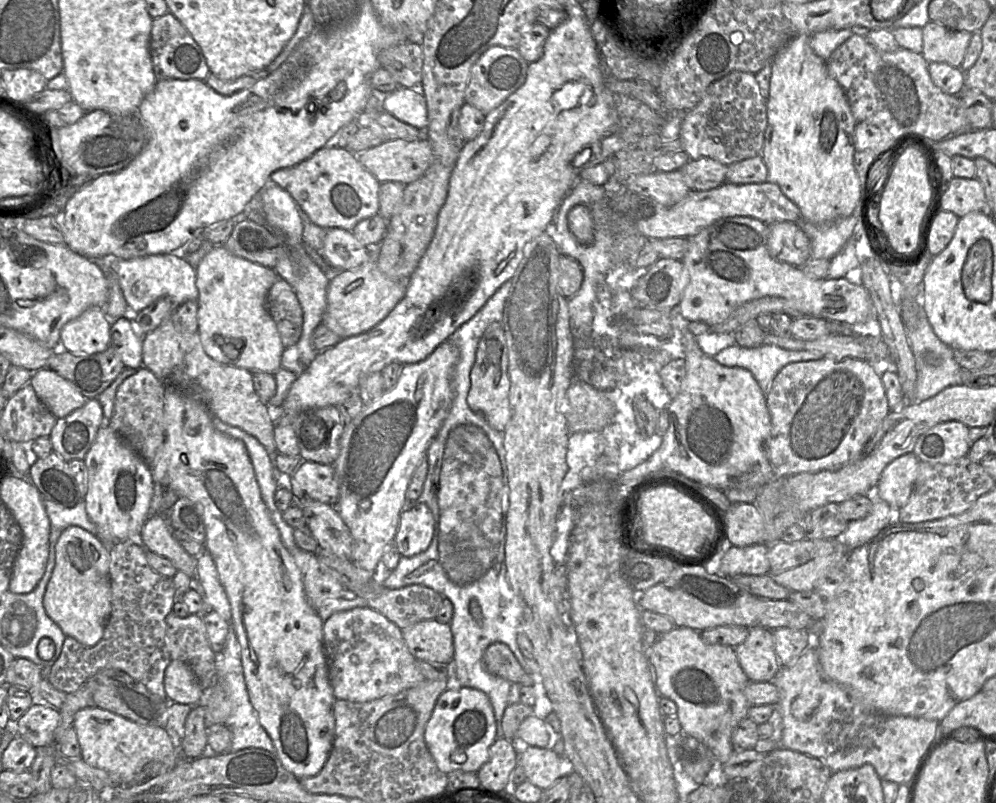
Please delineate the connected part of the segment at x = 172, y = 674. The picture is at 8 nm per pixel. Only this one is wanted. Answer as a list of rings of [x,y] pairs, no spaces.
[[[171,660],[164,674],[164,689],[169,702],[193,707],[200,703],[205,688],[186,663]]]

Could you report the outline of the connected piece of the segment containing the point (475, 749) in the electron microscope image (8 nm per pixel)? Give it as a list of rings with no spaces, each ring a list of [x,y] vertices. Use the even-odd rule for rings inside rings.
[[[449,686],[437,699],[436,704],[434,706],[434,709],[432,711],[432,714],[425,726],[424,731],[424,741],[426,743],[426,746],[431,753],[437,767],[439,770],[444,772],[445,774],[448,774],[452,771],[461,770],[464,772],[477,772],[481,766],[486,763],[489,759],[489,748],[493,744],[493,742],[496,740],[496,721],[493,713],[492,705],[489,701],[489,698],[485,693],[482,691],[468,688],[468,687],[460,687],[460,686]]]

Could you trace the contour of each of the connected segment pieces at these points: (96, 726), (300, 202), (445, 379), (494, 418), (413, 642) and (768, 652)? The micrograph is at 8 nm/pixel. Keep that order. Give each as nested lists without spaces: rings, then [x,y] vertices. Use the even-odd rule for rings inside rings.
[[[96,706],[80,709],[74,715],[74,727],[81,759],[88,765],[120,777],[120,784],[133,783],[144,765],[174,754],[176,747],[166,730],[159,726],[135,723]]]
[[[334,144],[320,148],[295,166],[274,171],[269,182],[276,183],[289,193],[307,221],[324,229],[352,231],[358,222],[379,212],[380,182],[359,163],[353,153]]]
[[[447,339],[439,344],[425,359],[409,363],[402,366],[397,381],[393,388],[384,391],[379,398],[369,404],[364,404],[359,414],[345,424],[339,441],[338,455],[333,462],[332,467],[335,472],[335,478],[338,484],[338,499],[333,505],[340,517],[350,530],[353,538],[353,548],[351,561],[353,564],[361,570],[364,570],[370,574],[373,574],[381,565],[381,557],[385,549],[394,543],[394,537],[398,527],[398,521],[401,511],[403,511],[403,505],[405,503],[405,493],[408,488],[411,477],[419,465],[419,463],[425,458],[429,444],[440,429],[443,421],[445,420],[452,402],[452,375],[455,365],[459,357],[459,351],[455,343],[451,339]]]
[[[493,322],[486,328],[478,342],[475,361],[470,372],[470,388],[466,401],[469,408],[482,416],[492,428],[504,432],[511,418],[509,391],[510,378],[506,338],[502,323]]]
[[[434,619],[419,621],[401,629],[409,652],[426,662],[449,664],[454,658],[450,624]]]
[[[756,625],[750,628],[746,640],[734,648],[738,662],[750,681],[771,682],[781,670],[776,655],[773,632]]]

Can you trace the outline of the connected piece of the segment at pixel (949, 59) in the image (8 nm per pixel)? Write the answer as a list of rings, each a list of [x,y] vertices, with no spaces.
[[[930,20],[922,28],[921,55],[927,63],[938,62],[960,67],[972,34],[967,31],[952,31]]]

